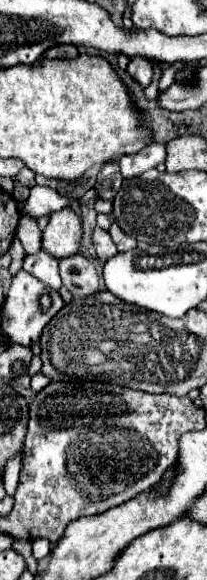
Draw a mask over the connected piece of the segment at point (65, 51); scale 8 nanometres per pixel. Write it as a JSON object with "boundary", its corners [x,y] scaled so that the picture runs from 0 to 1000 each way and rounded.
{"boundary":[[[295,76],[295,83],[237,83],[237,90],[217,90],[227,100],[362,100],[372,93],[372,83],[324,76]]]}

